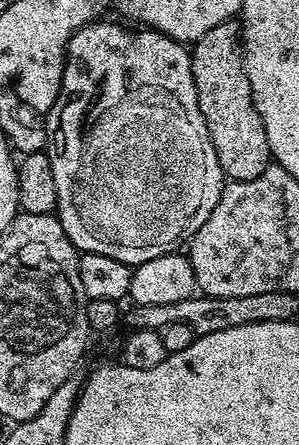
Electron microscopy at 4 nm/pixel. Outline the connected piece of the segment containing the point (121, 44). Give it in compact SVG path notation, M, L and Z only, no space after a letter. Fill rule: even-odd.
M96 19L91 24L81 27L69 39L67 62L63 65L61 91L45 124L53 149L55 145L55 153L50 154L51 167L54 186L57 187L57 216L65 235L69 235L69 239L80 254L109 255L113 259L121 259L121 263L134 267L186 246L192 235L201 227L201 223L209 219L213 207L217 207L217 199L221 199L225 178L221 171L221 163L217 163L217 151L213 151L213 143L209 139L205 119L201 115L197 87L193 83L193 67L188 46L154 29L139 27L134 33L131 29L122 29L111 21L103 20Z

